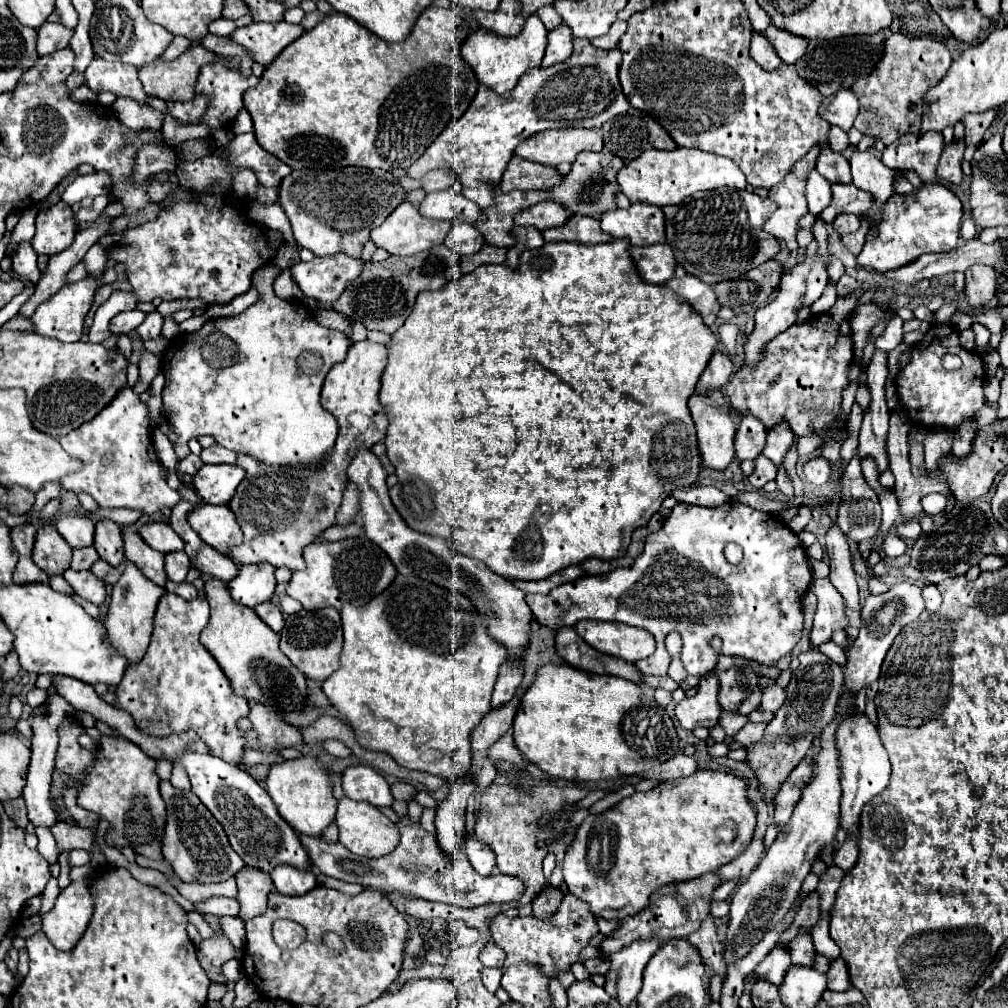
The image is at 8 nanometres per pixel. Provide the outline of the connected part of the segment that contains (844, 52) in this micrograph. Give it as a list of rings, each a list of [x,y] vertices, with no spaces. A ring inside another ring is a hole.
[[[885,34],[873,36],[849,36],[849,38],[835,38],[835,40],[811,40],[805,56],[795,64],[801,78],[813,84],[823,96],[831,96],[841,88],[851,88],[851,84],[859,78],[871,74],[871,70],[879,64],[883,56],[883,42]]]

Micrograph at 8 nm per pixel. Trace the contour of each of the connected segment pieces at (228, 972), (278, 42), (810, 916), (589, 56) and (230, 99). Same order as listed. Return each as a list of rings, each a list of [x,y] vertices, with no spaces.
[[[235,959],[227,961],[223,965],[223,976],[227,980],[227,983],[236,983],[238,980],[244,977],[241,963]]]
[[[253,22],[245,28],[237,28],[229,38],[247,48],[251,58],[263,66],[269,66],[277,54],[287,48],[293,40],[297,40],[303,34],[301,26],[289,24],[289,22],[275,22],[275,24],[265,24],[265,22]]]
[[[811,892],[811,894],[801,902],[801,908],[799,908],[799,912],[797,912],[797,916],[795,916],[793,926],[781,936],[779,944],[785,944],[785,946],[787,946],[787,944],[795,938],[795,934],[801,932],[801,928],[811,928],[811,926],[815,926],[817,920],[819,920],[819,896],[817,896],[817,892]]]
[[[585,38],[573,40],[573,54],[567,62],[551,68],[531,68],[519,78],[515,90],[499,96],[491,88],[479,86],[467,114],[459,122],[451,122],[443,134],[425,150],[425,154],[407,170],[411,178],[423,178],[429,170],[451,168],[463,182],[463,196],[481,208],[491,206],[493,186],[501,182],[501,174],[513,156],[517,144],[539,130],[549,128],[601,128],[617,114],[625,114],[631,104],[623,96],[619,84],[621,50],[599,50]]]
[[[223,62],[203,66],[195,88],[195,94],[207,94],[211,98],[203,122],[211,128],[221,128],[221,124],[227,128],[243,108],[243,92],[257,82],[255,76],[245,78],[239,70],[231,70]]]

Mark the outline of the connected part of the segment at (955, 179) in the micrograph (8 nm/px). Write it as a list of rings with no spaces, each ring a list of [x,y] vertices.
[[[953,142],[951,146],[945,146],[939,166],[937,166],[937,176],[951,182],[951,184],[961,184],[963,172],[961,172],[961,162],[963,162],[963,142]]]

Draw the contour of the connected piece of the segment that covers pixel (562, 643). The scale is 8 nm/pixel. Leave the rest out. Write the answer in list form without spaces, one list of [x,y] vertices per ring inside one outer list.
[[[573,628],[561,630],[559,634],[555,634],[555,650],[565,662],[569,662],[571,666],[579,670],[589,670],[597,674],[613,674],[613,676],[639,684],[641,672],[637,670],[635,664],[623,662],[609,654],[599,654],[595,648],[587,646],[587,642],[583,642],[583,638],[579,638],[579,634],[575,634]]]

